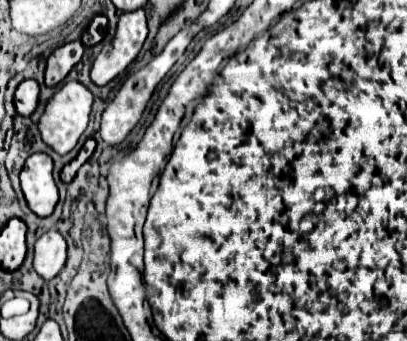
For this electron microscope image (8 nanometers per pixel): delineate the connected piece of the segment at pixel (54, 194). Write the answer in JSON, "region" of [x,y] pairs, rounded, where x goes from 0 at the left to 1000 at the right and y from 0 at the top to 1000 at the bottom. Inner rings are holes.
{"region":[[[98,446],[79,452],[49,504],[49,540],[64,592],[93,633],[123,633],[143,598],[143,551],[128,522],[128,493],[128,463]]]}

